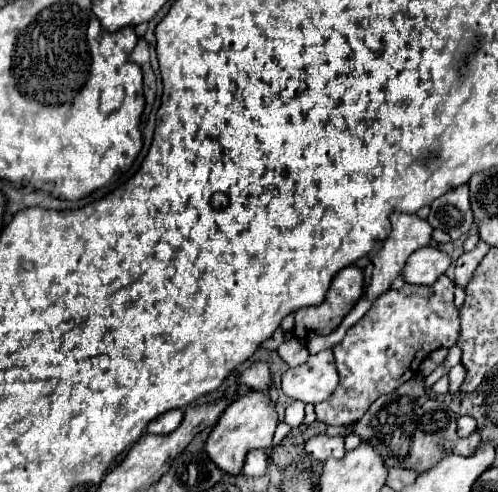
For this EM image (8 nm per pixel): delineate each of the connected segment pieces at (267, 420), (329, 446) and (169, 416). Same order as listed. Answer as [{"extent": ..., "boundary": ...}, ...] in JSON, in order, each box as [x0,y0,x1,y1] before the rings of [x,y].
[{"extent":[204,389,278,475],"boundary":[[[252,389],[246,395],[238,395],[234,399],[234,403],[230,403],[224,409],[224,413],[220,415],[216,427],[212,429],[204,449],[210,455],[210,459],[222,471],[226,471],[230,475],[240,475],[246,453],[250,449],[268,449],[268,447],[272,447],[272,437],[274,437],[276,425],[278,425],[278,415],[276,415],[274,403],[270,401],[268,393]]]},{"extent":[306,435,344,461],"boundary":[[[318,435],[312,437],[306,443],[306,451],[318,459],[318,461],[326,461],[330,457],[340,459],[344,455],[344,439],[336,439],[336,437],[326,437],[326,435]]]},{"extent":[146,409,184,435],"boundary":[[[180,409],[166,411],[166,413],[158,415],[158,417],[146,427],[146,431],[152,433],[152,435],[168,435],[168,433],[172,433],[172,431],[180,425],[182,417],[184,417],[184,413],[182,413]]]}]

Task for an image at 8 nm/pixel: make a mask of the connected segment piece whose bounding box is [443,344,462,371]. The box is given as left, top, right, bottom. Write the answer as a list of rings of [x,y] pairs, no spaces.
[[[455,344],[449,348],[446,359],[443,362],[444,367],[449,371],[454,365],[457,365],[461,361],[462,351]]]

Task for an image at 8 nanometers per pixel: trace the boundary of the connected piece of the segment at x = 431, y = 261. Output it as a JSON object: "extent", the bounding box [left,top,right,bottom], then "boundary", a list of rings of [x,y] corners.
{"extent":[402,247,450,285],"boundary":[[[434,247],[418,249],[410,259],[406,261],[406,267],[402,269],[402,277],[406,283],[412,285],[432,285],[450,265],[450,257]]]}

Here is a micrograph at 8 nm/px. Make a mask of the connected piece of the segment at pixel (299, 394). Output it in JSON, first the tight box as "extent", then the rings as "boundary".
{"extent":[282,351,338,403],"boundary":[[[332,351],[310,355],[306,363],[290,367],[282,375],[282,391],[302,403],[320,403],[332,395],[338,385],[338,371]]]}

